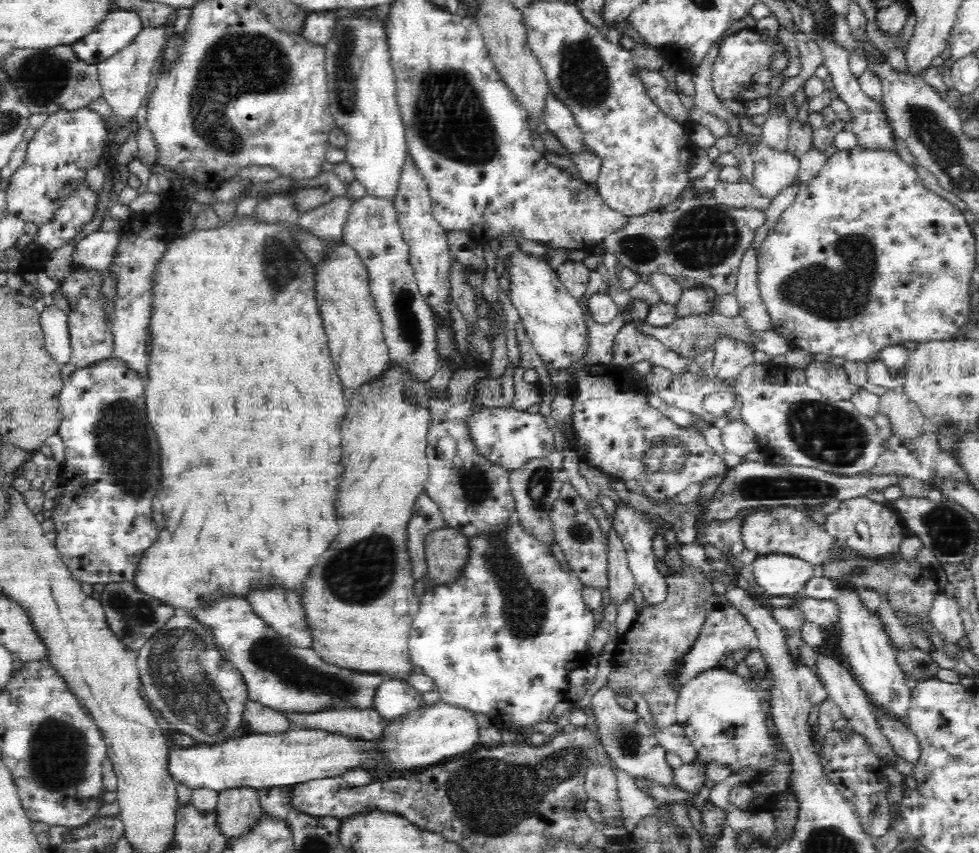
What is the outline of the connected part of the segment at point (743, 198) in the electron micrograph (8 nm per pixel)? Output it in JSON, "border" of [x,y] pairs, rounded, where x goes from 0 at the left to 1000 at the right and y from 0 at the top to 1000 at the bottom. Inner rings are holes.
{"border":[[[732,213],[728,220],[727,230],[732,234],[732,239],[740,239],[746,244],[774,244],[782,246],[789,234],[775,229],[774,222],[766,218],[762,213],[740,216]]]}

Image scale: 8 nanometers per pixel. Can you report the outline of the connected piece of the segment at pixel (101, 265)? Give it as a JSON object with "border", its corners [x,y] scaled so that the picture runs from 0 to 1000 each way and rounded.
{"border":[[[102,268],[86,278],[76,290],[75,309],[98,321],[107,322],[112,314],[123,286],[125,272],[105,272]]]}

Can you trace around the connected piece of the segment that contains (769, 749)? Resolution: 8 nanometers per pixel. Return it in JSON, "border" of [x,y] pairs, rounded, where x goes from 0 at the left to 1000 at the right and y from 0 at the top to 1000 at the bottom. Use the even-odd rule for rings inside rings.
{"border":[[[729,782],[713,789],[696,802],[689,825],[691,848],[699,853],[701,864],[705,866],[710,877],[710,887],[703,896],[698,896],[695,900],[688,902],[688,914],[692,924],[706,931],[715,932],[720,921],[725,918],[724,913],[721,912],[721,898],[725,893],[742,897],[747,905],[764,897],[770,897],[776,903],[776,907],[770,909],[771,913],[782,909],[789,898],[795,896],[793,884],[800,879],[800,875],[798,875],[796,864],[793,863],[792,866],[787,864],[787,856],[782,850],[784,842],[787,842],[787,805],[788,790],[785,790],[785,783],[783,783],[780,795],[762,796],[750,788]]]}

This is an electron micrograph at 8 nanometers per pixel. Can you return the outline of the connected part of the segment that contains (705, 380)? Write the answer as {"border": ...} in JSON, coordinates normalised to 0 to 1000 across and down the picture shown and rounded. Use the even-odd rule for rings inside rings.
{"border":[[[703,436],[688,441],[682,455],[673,457],[670,462],[683,475],[717,488],[734,503],[741,501],[746,491],[756,491],[757,488],[756,471],[750,460],[750,450],[744,445],[734,445],[730,437]],[[731,460],[742,460],[750,467],[750,476],[746,478],[746,483],[733,488],[721,481],[719,476],[721,464]]]}

